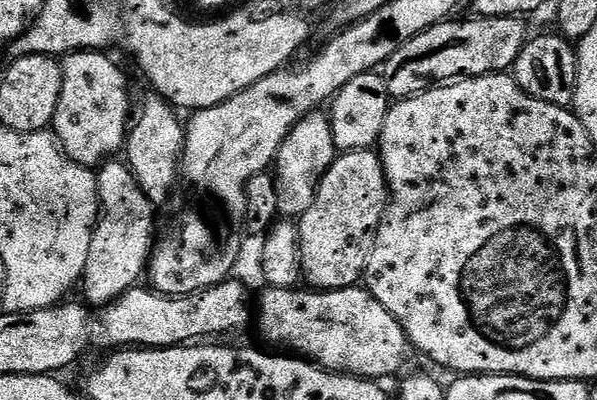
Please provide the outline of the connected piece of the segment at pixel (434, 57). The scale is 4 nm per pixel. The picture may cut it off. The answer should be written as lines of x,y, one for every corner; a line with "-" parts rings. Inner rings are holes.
478,17
474,21
447,19
408,39
381,66
380,72
391,98
414,97
425,89
459,79
506,73
528,40
522,17

